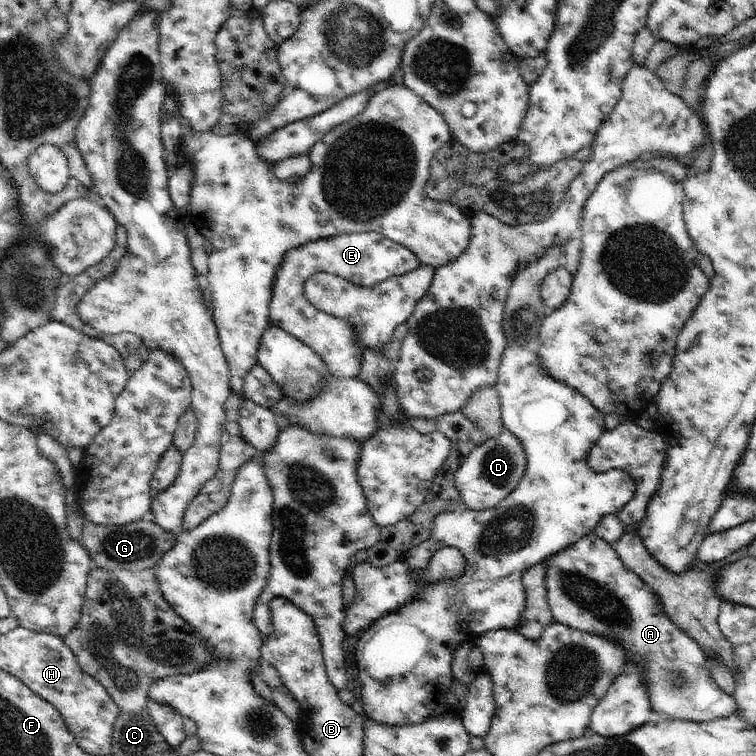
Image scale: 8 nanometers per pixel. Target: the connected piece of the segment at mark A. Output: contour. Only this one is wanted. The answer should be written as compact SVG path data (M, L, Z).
M590 532L590 534L582 536L576 544L572 544L572 546L568 546L568 548L564 548L564 550L560 550L560 552L548 556L548 558L544 558L544 561L546 561L546 590L548 590L548 604L550 605L550 610L555 622L566 624L566 626L570 626L570 628L574 628L574 630L580 630L580 632L588 632L588 634L598 634L598 636L610 638L612 642L620 644L620 646L626 650L626 666L622 668L623 671L626 670L628 666L642 664L644 670L646 670L644 680L646 680L646 686L648 686L648 694L650 694L650 702L652 702L652 710L654 712L658 712L660 716L666 719L680 719L696 722L711 721L732 716L732 714L740 715L740 712L738 712L738 704L736 704L734 697L726 694L726 692L716 684L711 672L710 662L708 658L706 658L704 650L668 618L668 615L664 612L663 606L658 604L658 596L655 592L640 578L640 576L622 564L620 558L618 558L618 554L616 554L616 551L612 548L610 543L602 540L596 533Z

